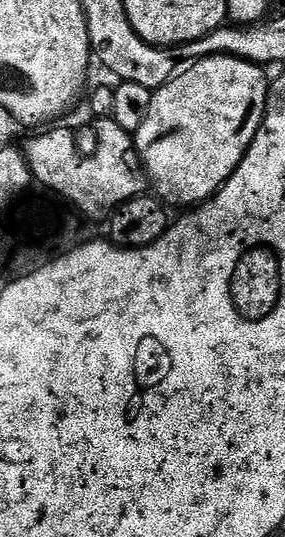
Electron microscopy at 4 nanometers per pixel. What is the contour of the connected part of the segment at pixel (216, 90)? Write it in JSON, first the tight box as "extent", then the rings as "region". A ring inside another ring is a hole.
{"extent":[135,56,267,206],"region":[[[208,56],[205,60],[200,60],[198,64],[193,64],[186,72],[178,72],[172,80],[153,92],[153,97],[149,103],[149,109],[145,111],[145,117],[143,118],[139,127],[137,127],[135,133],[135,151],[140,164],[143,169],[144,175],[153,183],[153,188],[162,196],[160,199],[164,201],[166,205],[169,204],[189,204],[185,206],[197,206],[202,202],[209,199],[223,187],[229,176],[237,169],[237,163],[241,161],[241,157],[245,155],[245,149],[247,147],[247,132],[245,136],[245,123],[249,120],[249,115],[256,110],[260,109],[267,100],[267,80],[265,84],[265,76],[260,67],[255,64],[248,64],[245,60],[235,60],[232,56]]]}

